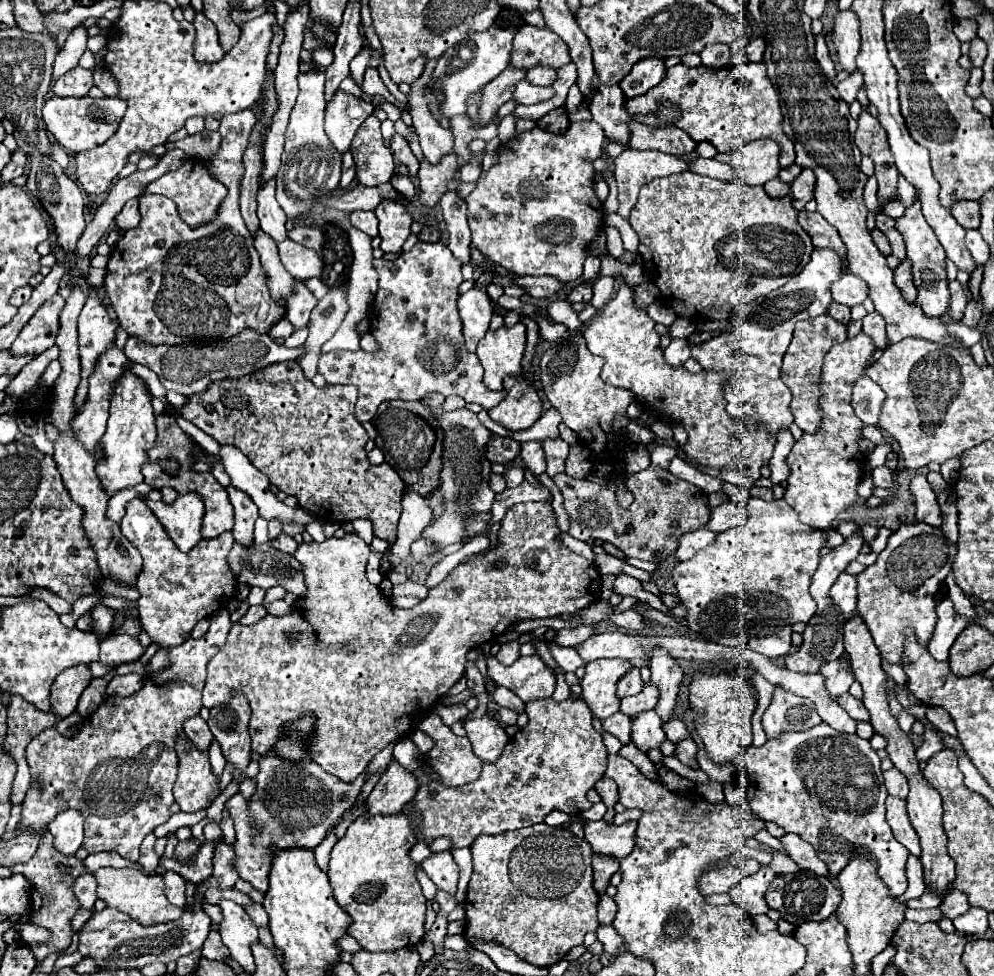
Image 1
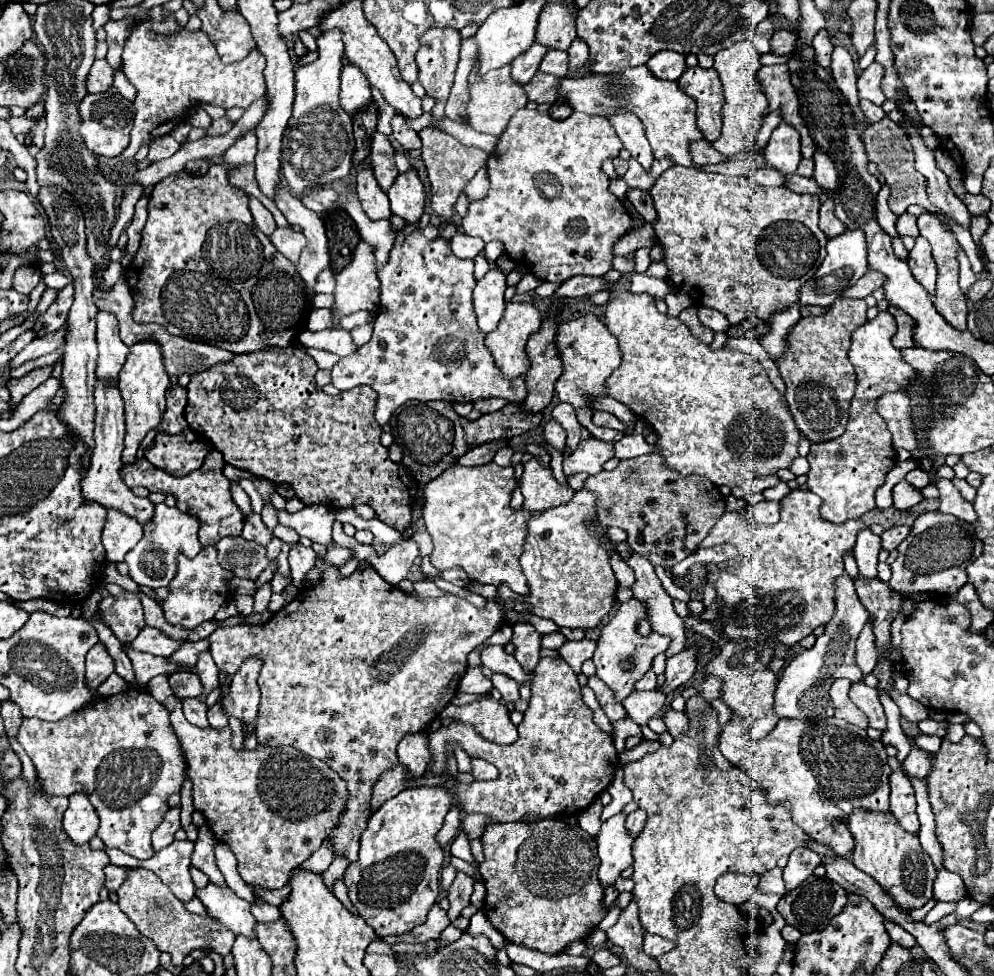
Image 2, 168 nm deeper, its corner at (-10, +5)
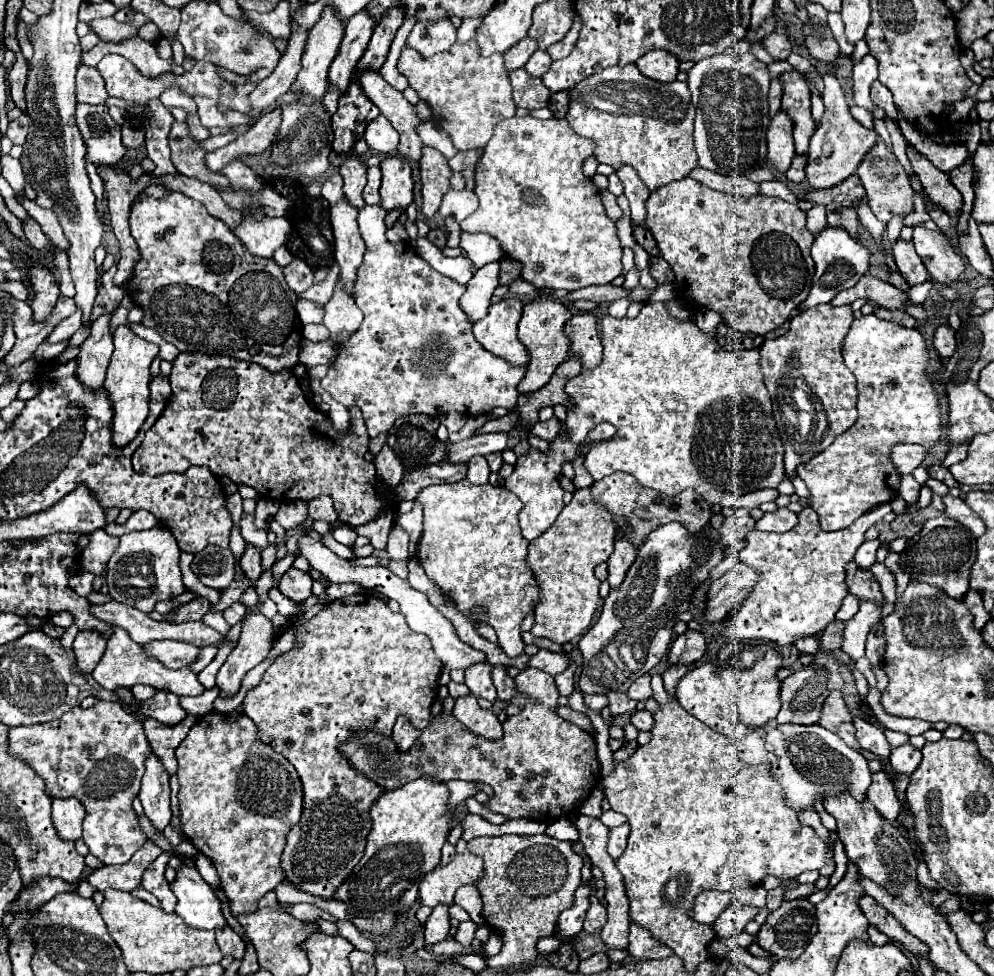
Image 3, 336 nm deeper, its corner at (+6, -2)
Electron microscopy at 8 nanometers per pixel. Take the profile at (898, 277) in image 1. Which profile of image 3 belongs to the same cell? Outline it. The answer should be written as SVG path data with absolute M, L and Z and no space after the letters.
M898 240L892 248L892 254L896 258L896 266L900 270L900 274L904 276L904 280L908 282L908 286L916 286L928 280L928 272L920 260L920 256L914 250L912 242L904 242Z

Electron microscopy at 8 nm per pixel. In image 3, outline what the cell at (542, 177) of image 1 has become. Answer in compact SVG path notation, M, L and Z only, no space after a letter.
M512 116L508 120L502 120L500 124L496 124L494 128L494 136L490 138L490 142L486 144L478 164L476 164L476 174L474 174L474 180L476 180L476 196L480 198L480 206L474 214L470 214L466 220L460 222L460 228L462 232L468 232L468 234L478 234L478 232L486 232L490 236L494 236L504 254L508 258L514 258L522 264L522 278L526 282L530 282L534 288L542 290L542 288L562 288L562 290L576 290L576 288L584 288L584 286L590 286L590 284L610 284L616 276L622 274L622 246L620 246L620 240L616 236L616 226L614 222L606 216L606 210L602 206L602 200L600 200L600 192L598 188L592 184L590 178L586 178L582 174L582 162L594 154L594 148L596 148L596 142L594 140L588 140L588 138L582 138L582 136L576 136L576 132L568 126L566 120L558 120L558 118L550 118L550 120L536 120L532 116L524 116L524 118L518 118L518 116Z

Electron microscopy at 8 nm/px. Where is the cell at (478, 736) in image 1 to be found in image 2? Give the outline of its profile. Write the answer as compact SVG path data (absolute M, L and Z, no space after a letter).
M482 697L462 707L448 705L442 711L442 717L464 721L472 725L488 741L494 741L500 745L510 745L518 739L518 731L510 721L506 705L502 701L494 701L492 697Z

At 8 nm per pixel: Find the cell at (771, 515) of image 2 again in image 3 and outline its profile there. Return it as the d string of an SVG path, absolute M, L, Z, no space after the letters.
M778 508L776 512L766 512L760 520L756 520L756 530L770 530L770 532L788 532L796 524L794 512L788 508Z

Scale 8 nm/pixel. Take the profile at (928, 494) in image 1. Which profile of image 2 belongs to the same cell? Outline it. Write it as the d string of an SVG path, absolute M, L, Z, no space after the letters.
M940 479L936 487L940 489L940 511L942 513L952 513L954 517L968 521L968 523L974 523L978 519L972 503L960 495L960 491L952 485L952 481Z

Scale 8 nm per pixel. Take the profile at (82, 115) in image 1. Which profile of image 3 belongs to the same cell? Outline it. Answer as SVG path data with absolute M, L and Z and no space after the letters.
M78 104L76 124L88 148L88 162L112 166L126 154L126 148L120 142L120 126L110 118L106 106Z

